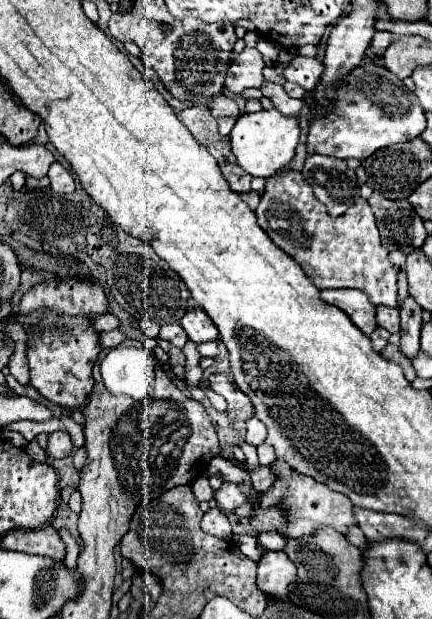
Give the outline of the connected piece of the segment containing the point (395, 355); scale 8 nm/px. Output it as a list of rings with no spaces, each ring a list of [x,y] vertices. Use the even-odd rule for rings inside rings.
[[[387,344],[387,346],[385,346],[385,350],[381,352],[381,356],[383,356],[385,360],[389,360],[389,362],[399,364],[399,366],[403,368],[403,374],[405,374],[405,378],[407,378],[409,382],[413,382],[413,380],[415,380],[415,370],[413,370],[411,362],[403,356],[403,352],[399,352],[399,348],[397,348],[397,346]]]

